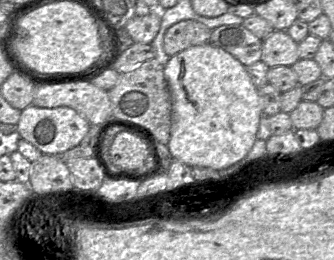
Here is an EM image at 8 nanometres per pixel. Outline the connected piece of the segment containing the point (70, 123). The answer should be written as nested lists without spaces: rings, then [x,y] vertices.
[[[30,105],[21,111],[18,122],[20,137],[45,155],[61,155],[80,144],[90,130],[90,123],[74,109],[66,106],[41,108]]]

